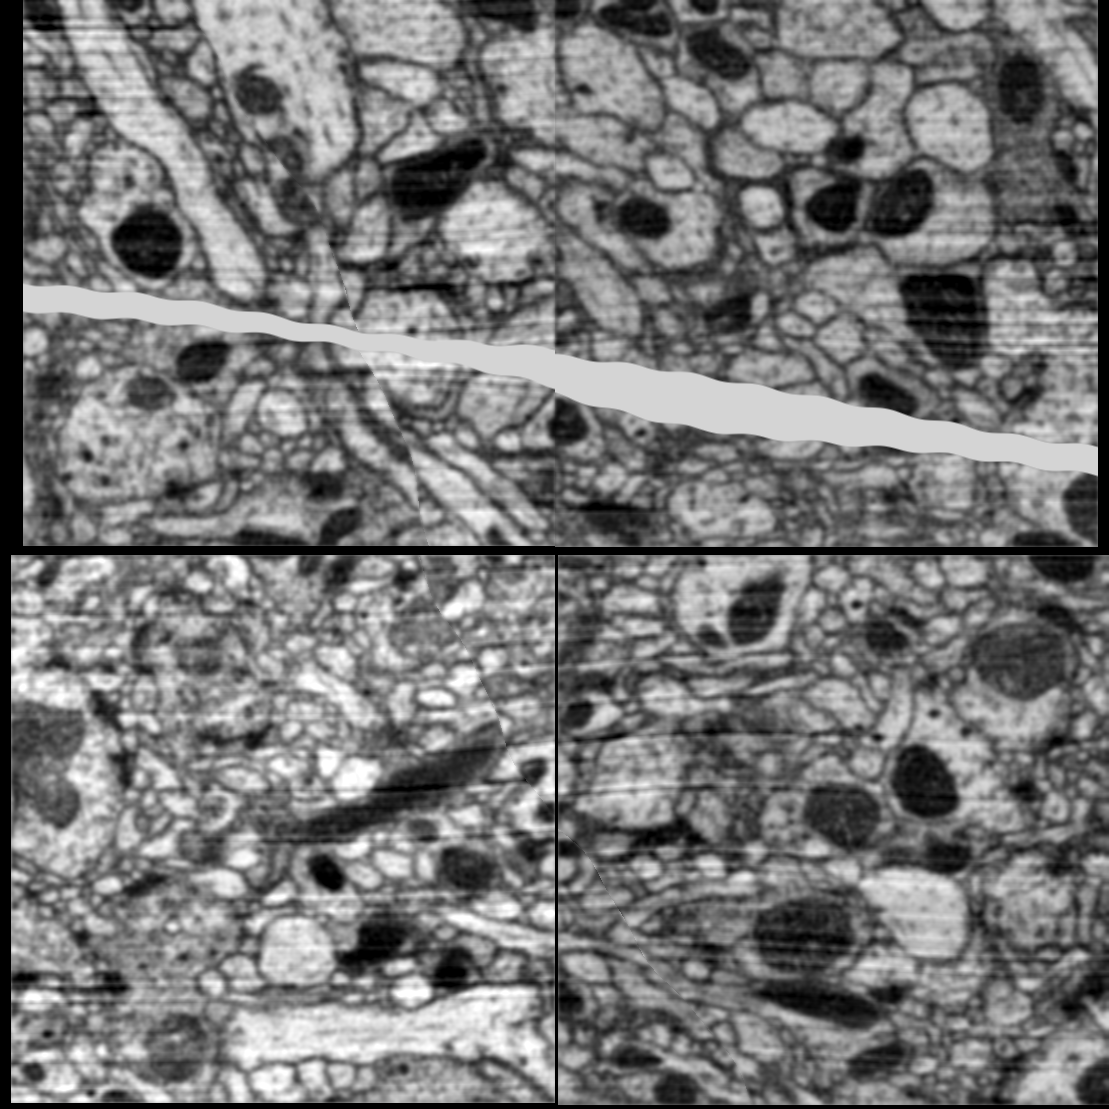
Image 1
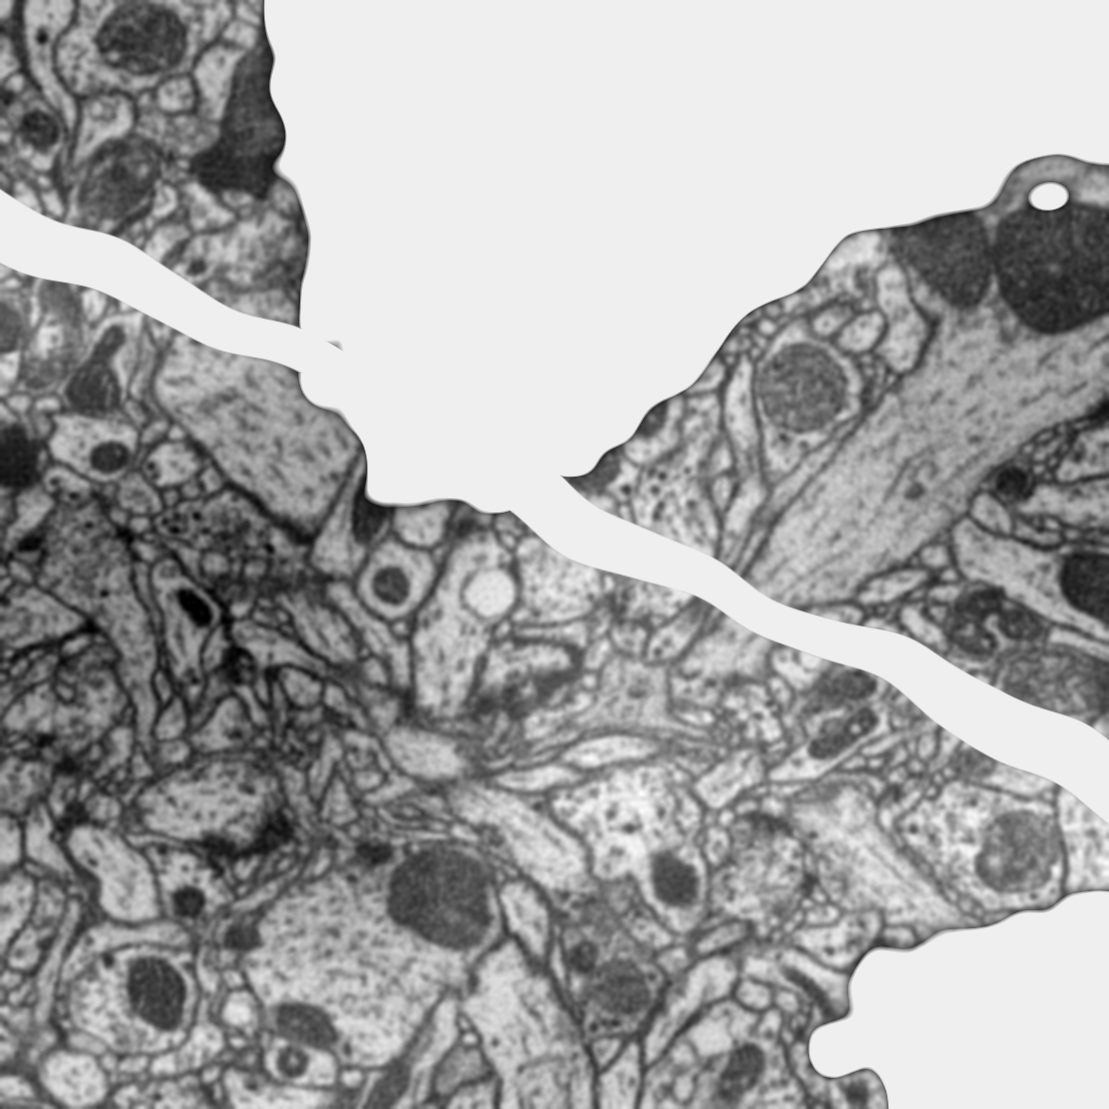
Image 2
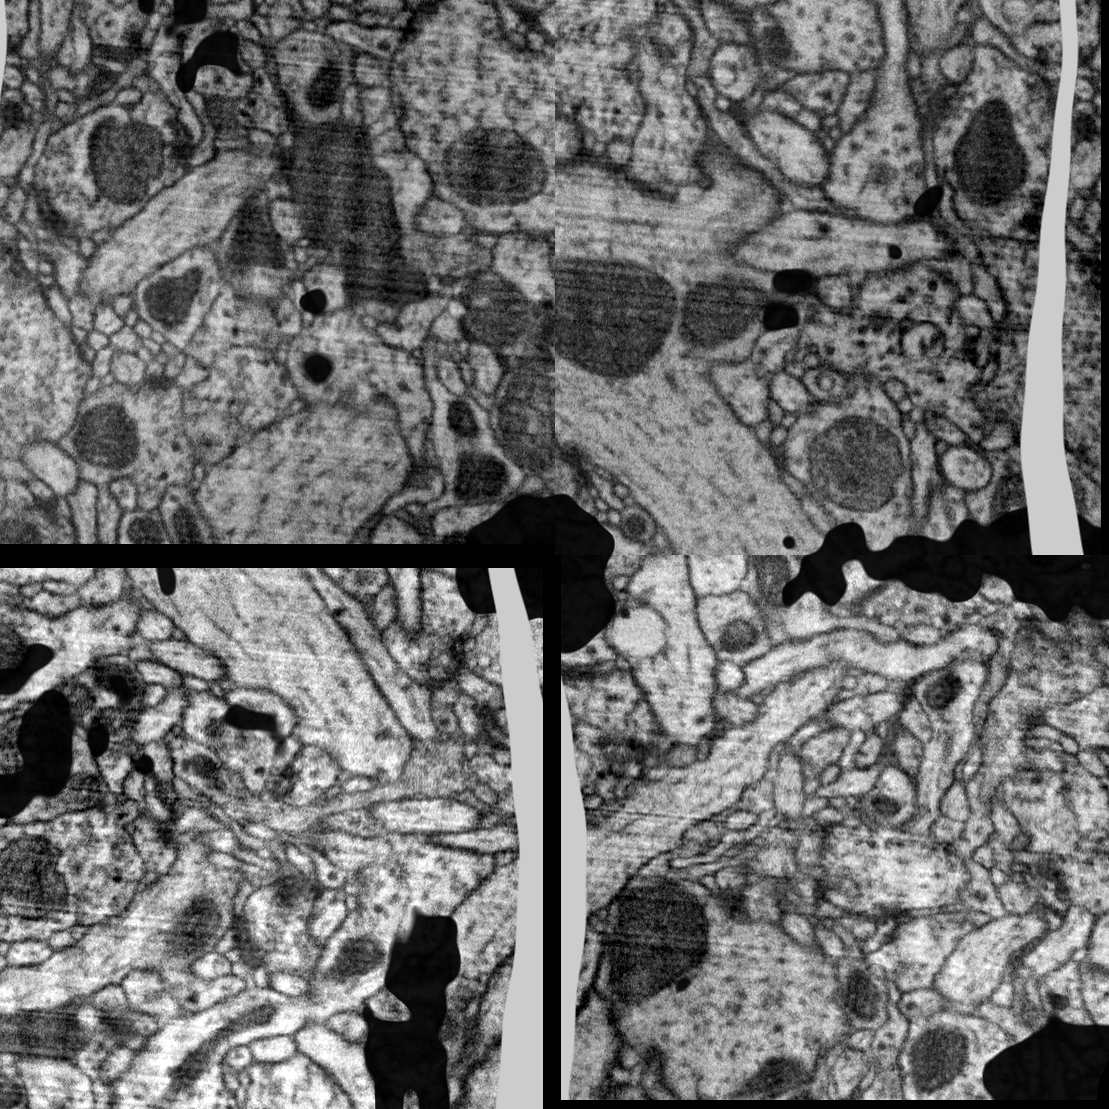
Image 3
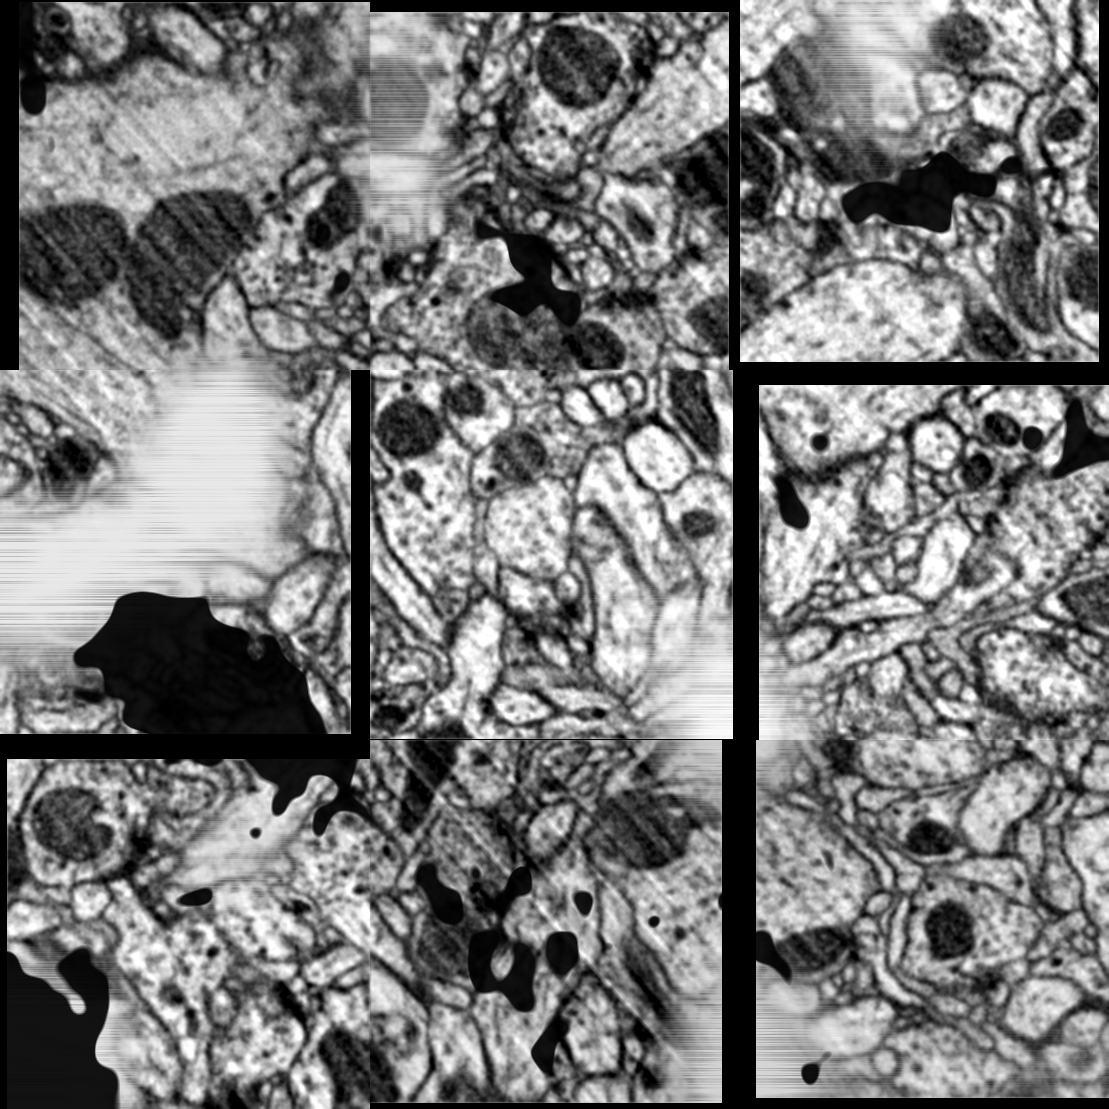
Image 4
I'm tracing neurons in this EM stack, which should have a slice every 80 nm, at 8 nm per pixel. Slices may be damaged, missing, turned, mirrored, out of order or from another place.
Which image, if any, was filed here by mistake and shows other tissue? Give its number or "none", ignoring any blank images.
1

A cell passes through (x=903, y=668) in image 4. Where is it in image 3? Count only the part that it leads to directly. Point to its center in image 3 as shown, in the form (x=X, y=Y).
(x=890, y=803)

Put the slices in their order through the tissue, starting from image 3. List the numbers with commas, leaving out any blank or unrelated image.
3, 2, 4

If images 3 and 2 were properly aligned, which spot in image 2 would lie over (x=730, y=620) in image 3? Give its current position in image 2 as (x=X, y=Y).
(x=401, y=572)

